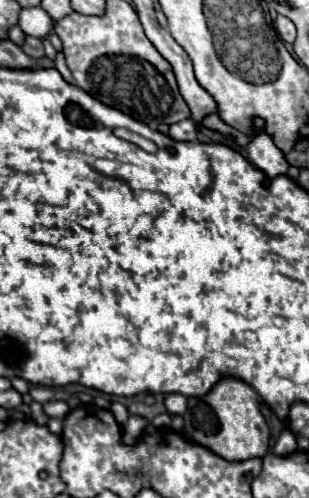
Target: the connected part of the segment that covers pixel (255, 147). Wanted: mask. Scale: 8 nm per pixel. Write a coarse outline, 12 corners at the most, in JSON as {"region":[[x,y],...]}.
{"region":[[254,119],[258,133],[246,151],[250,163],[270,179],[286,175],[284,153],[260,131],[262,119]]}

